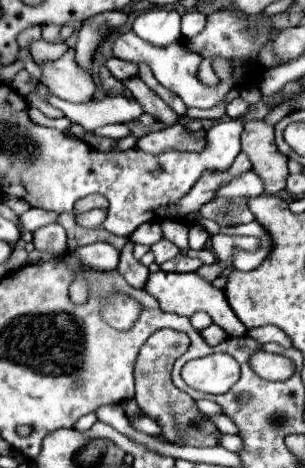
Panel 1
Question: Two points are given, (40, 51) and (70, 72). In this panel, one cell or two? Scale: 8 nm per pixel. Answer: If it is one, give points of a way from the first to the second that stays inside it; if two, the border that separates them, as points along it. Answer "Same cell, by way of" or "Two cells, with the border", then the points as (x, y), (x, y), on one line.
Two cells, with the border (40, 65), (59, 60), (70, 47)

